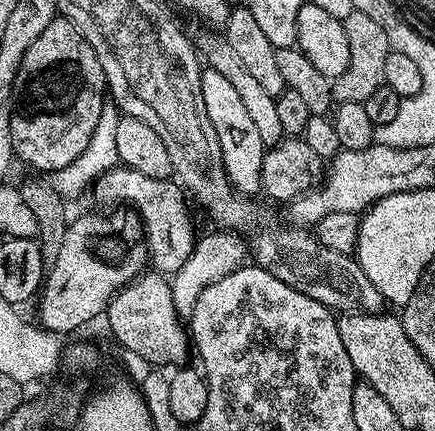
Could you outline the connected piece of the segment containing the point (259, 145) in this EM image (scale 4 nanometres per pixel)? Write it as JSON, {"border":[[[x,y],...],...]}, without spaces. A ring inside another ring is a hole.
{"border":[[[211,68],[203,71],[201,86],[212,130],[216,130],[218,149],[222,155],[226,177],[234,185],[235,192],[247,198],[257,197],[256,194],[259,195],[262,187],[261,166],[267,149],[263,145],[260,133],[256,130],[256,125],[248,115],[248,110],[244,107],[244,101],[241,100],[236,86],[232,86],[228,78],[216,74],[216,70]]]}

